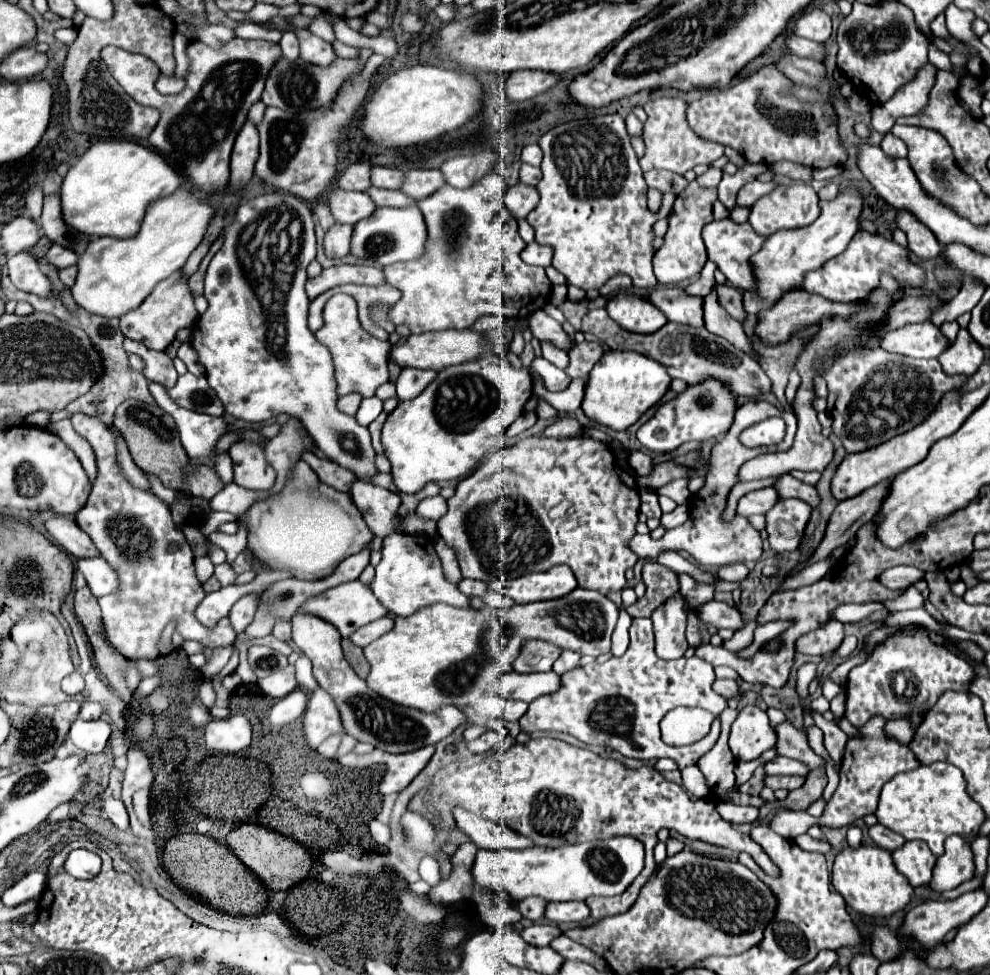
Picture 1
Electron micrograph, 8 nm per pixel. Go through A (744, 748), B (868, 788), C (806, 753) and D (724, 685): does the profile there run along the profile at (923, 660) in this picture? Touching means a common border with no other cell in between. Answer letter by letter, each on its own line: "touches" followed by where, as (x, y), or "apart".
A: apart
B: touches (873, 716)
C: apart
D: apart

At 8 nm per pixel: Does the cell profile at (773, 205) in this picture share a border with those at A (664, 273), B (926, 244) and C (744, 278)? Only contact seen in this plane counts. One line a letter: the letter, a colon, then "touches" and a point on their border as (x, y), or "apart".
A: apart
B: apart
C: touches (755, 230)

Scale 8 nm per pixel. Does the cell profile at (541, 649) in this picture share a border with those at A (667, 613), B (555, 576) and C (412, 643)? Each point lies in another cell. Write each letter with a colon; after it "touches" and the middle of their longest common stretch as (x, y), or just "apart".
A: apart
B: apart
C: touches (531, 640)

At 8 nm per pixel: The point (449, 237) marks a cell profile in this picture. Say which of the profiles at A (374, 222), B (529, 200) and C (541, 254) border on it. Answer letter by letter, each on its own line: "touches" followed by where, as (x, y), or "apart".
A: touches (425, 242)
B: touches (504, 201)
C: touches (527, 262)

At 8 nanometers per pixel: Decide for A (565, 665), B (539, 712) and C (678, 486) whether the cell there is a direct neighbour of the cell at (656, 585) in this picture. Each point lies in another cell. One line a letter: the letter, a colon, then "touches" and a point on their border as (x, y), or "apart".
A: apart
B: touches (641, 617)
C: apart

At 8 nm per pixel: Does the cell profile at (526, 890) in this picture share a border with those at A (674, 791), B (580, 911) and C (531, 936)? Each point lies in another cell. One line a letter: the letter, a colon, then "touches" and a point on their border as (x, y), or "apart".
A: touches (605, 838)
B: touches (566, 901)
C: apart

